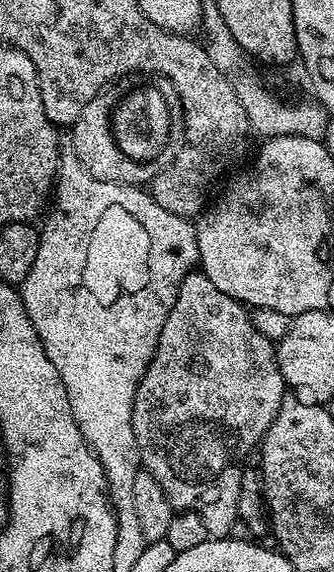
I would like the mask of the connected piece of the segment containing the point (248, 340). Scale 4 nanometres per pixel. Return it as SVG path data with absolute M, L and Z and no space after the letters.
M194 271L183 279L179 291L175 295L175 303L167 315L167 323L163 323L163 331L159 335L157 350L153 353L151 363L135 391L135 403L131 411L131 427L135 431L135 443L137 444L137 455L141 459L144 472L150 473L163 487L167 499L173 505L174 510L197 513L201 516L206 534L213 539L225 539L231 534L231 523L237 520L237 508L239 507L239 491L241 490L242 466L237 466L249 452L260 446L261 440L265 438L265 432L271 427L275 415L279 411L282 401L286 400L287 386L283 375L277 366L277 351L274 342L267 339L267 335L261 335L250 310L242 305L240 301L231 299L231 295L223 295L211 279L200 271Z

